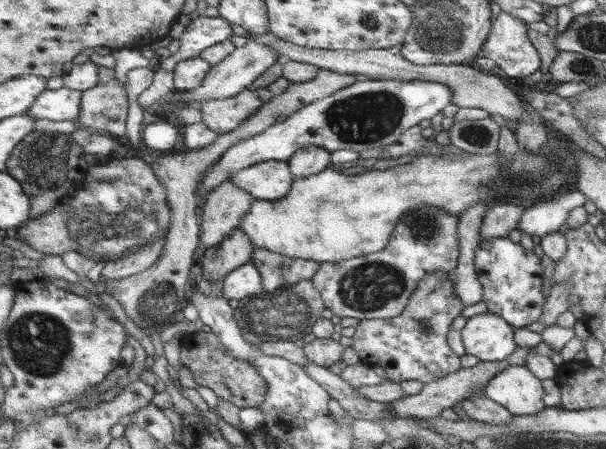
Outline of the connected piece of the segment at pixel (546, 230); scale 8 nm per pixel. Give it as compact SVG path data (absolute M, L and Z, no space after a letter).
M575 187L551 198L550 201L538 203L525 210L520 218L518 230L531 237L558 232L566 224L568 214L574 208L584 206L587 201L587 197Z

